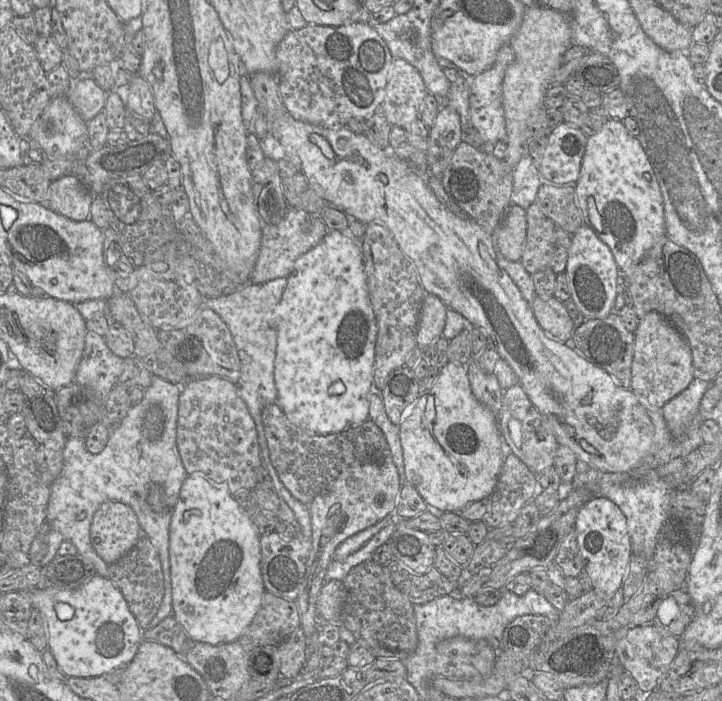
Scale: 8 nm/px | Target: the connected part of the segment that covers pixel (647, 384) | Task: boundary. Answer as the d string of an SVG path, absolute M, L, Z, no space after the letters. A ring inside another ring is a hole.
M651 311L639 319L634 334L630 389L661 408L694 378L691 348L681 332L662 314Z

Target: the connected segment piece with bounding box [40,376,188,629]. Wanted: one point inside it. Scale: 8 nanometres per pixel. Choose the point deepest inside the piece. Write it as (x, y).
(142, 449)

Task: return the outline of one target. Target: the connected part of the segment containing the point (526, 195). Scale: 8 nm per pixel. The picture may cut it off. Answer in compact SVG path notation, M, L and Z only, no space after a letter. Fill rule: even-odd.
M525 154L513 169L512 204L527 209L536 201L542 177L532 157Z

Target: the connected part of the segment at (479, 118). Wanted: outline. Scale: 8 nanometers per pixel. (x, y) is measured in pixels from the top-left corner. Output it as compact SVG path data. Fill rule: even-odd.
M504 44L498 51L491 68L470 78L469 119L471 127L480 135L484 145L494 145L506 138L505 116L502 106L502 83L507 67L514 60L514 52L510 44Z

